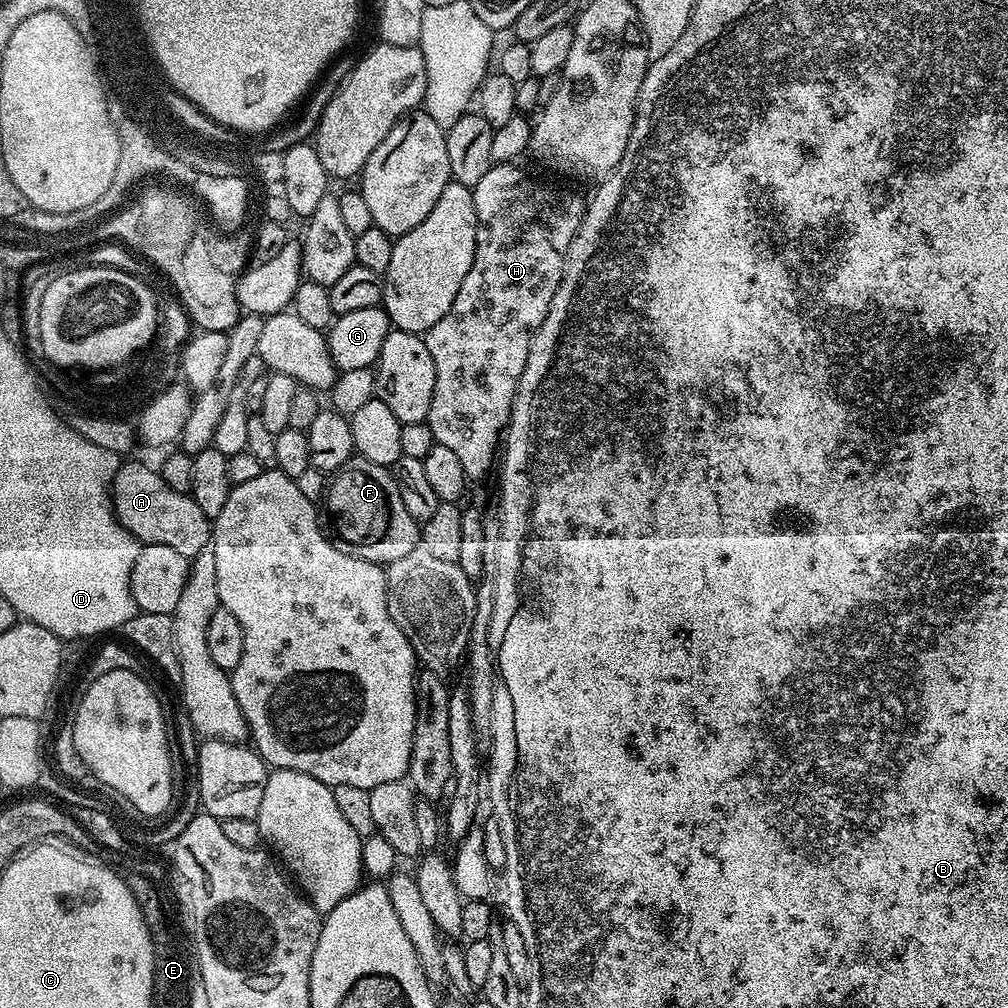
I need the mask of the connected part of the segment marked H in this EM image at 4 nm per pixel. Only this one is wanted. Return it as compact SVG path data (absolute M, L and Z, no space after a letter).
M493 163L486 174L482 174L482 182L478 182L472 189L474 194L474 210L476 211L476 249L474 250L474 262L470 266L470 274L462 278L462 286L454 298L454 306L434 322L429 332L423 333L426 342L426 350L430 350L430 358L434 358L434 398L430 398L430 414L427 424L434 434L436 443L454 450L454 454L462 461L462 470L469 481L480 480L492 468L492 463L497 463L498 448L496 443L501 443L508 427L508 421L512 418L512 406L516 403L516 391L518 382L522 378L522 370L526 370L526 362L530 354L530 346L534 334L546 322L546 314L550 310L550 302L554 302L554 294L564 277L564 262L568 254L568 248L572 239L578 234L580 223L584 217L586 207L585 197L575 196L572 192L563 192L560 188L547 188L536 180L531 180L522 169L516 168L515 163L506 164Z

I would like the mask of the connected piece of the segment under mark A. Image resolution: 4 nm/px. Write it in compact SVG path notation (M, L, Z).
M121 463L112 479L112 508L116 511L116 520L141 545L161 544L178 550L186 557L196 556L201 550L209 547L212 539L213 521L202 514L198 502L187 492L170 490L162 482L155 467L147 468L144 464Z

